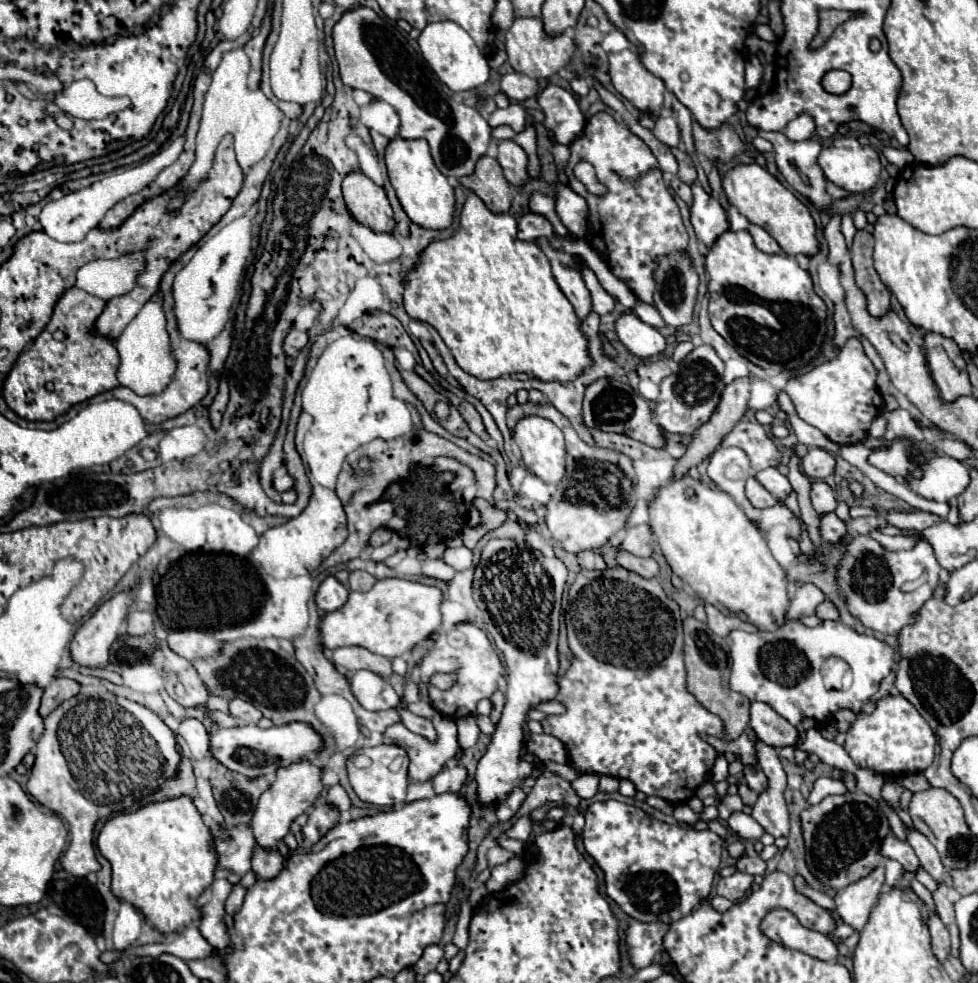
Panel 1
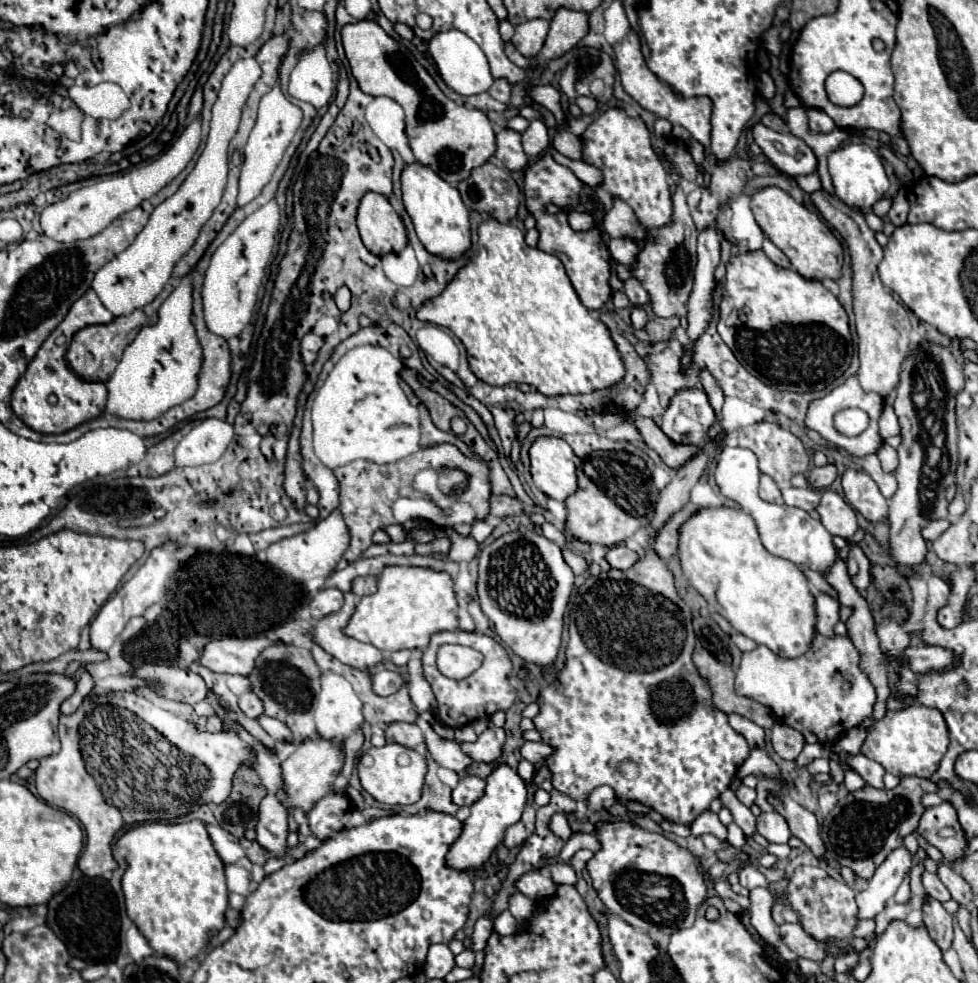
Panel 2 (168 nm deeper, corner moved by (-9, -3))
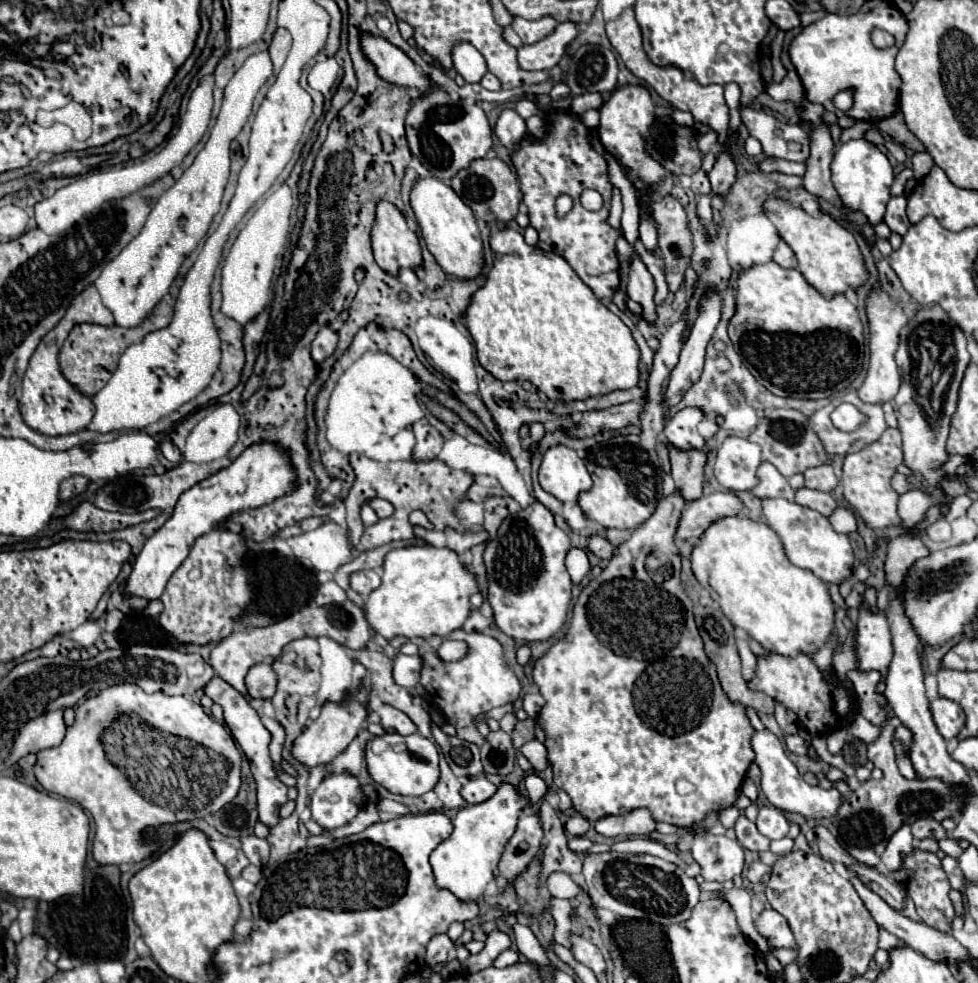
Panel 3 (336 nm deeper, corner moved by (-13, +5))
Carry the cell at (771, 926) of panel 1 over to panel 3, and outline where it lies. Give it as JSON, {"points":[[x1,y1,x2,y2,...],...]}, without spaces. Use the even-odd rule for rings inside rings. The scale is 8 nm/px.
{"points":[[767,909,763,911,757,919,755,919,755,927,757,931,769,941,771,947,789,947,789,949,797,949,797,941,795,935,787,923,787,919,773,911]]}

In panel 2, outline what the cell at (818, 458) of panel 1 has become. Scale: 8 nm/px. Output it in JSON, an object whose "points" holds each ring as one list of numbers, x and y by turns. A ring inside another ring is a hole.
{"points":[[835,465,815,467,815,469,811,469,809,475,807,475,809,485,811,485,813,489,819,489,819,491,827,489,835,479,837,479,837,469,835,469]]}

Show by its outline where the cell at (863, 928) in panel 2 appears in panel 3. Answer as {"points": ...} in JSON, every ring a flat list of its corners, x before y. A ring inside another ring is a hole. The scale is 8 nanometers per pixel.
{"points":[[879,927,881,931,879,931,879,947,881,949,893,949,893,947,899,947,899,945,903,945,895,935,891,935,887,929,883,929,883,927]]}

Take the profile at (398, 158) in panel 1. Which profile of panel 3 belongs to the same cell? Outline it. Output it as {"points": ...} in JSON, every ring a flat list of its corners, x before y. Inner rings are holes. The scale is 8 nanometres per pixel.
{"points":[[419,177,411,189,411,207,415,211,421,235,427,249,437,259,441,269,459,279,477,277,483,267,483,243,473,211,459,199,459,195,437,177]]}

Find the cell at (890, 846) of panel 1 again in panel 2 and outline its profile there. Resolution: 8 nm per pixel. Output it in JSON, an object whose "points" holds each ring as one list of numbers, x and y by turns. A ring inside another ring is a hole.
{"points":[[925,871,925,873,923,873,923,885,925,885,925,891,927,891,931,897,935,897,937,901,945,903,945,901,951,899,947,887,941,883,941,879,939,879,935,873]]}

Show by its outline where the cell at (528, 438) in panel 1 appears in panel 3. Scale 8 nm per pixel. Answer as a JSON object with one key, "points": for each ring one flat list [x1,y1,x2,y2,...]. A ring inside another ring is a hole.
{"points":[[555,445,549,447,543,455,539,467,539,483,547,493,567,503,577,501,577,495,591,487,591,477,575,449,567,445]]}

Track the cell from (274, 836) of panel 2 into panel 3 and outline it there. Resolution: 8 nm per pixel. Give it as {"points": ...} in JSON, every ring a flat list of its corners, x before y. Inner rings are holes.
{"points":[[213,677,207,685,205,685,205,695,213,699,213,703,219,703,223,707,223,713,225,713,225,723,227,727,231,729,235,741,239,743,239,747,243,749,243,753,247,755,249,763,251,763,251,773,255,777,255,783,257,783,257,801,259,801,259,821,263,825,267,825,269,829,275,827,281,817,279,817,279,807,287,801,287,785,279,781,277,773,275,773,275,765,269,757,269,741,271,741,271,733,265,729,265,725,261,723,257,711,247,703,247,699,237,691,233,689,227,681,223,681,221,677]]}

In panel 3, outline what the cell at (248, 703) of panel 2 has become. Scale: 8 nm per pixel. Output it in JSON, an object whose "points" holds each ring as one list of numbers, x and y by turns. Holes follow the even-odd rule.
{"points":[[253,665,245,677,245,687,253,699,271,699,275,695,277,675,273,675,271,665]]}

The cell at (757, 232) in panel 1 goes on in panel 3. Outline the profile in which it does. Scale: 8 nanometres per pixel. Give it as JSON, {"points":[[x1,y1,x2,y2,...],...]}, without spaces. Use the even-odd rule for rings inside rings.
{"points":[[781,241,775,249,775,255,773,255,773,261,777,261,781,267,787,267,787,269,795,269,797,267,797,259,795,259,795,253,791,251,791,247]]}

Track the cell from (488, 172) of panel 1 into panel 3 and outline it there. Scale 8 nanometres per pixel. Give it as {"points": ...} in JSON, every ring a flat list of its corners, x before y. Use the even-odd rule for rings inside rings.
{"points":[[485,157,485,159,473,161,467,171,461,171,451,179,451,187,473,209,475,217,481,217,487,223,497,221,497,219,503,223,511,221,517,215,519,203,523,199,517,175,501,159,487,159]]}

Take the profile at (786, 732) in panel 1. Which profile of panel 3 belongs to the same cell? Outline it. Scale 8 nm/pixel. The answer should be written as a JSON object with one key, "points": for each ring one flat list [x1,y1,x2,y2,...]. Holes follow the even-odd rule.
{"points":[[799,733,785,735,785,743,787,743,787,749,789,749,791,753,797,753,797,755,805,755,805,753,807,753,805,739,803,739]]}

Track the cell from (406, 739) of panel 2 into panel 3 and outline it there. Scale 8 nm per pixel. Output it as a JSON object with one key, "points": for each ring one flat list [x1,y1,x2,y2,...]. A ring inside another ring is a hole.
{"points":[[383,705,379,709,379,715,381,715,381,725,385,731,395,731,399,735,417,733,417,725,403,711,399,711,391,705]]}

